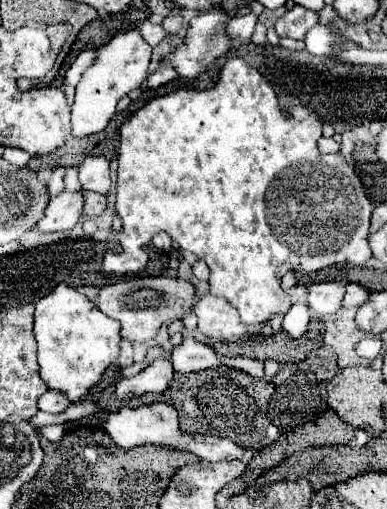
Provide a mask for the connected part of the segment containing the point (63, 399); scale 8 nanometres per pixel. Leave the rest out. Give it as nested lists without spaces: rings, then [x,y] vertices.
[[[47,391],[39,399],[39,409],[51,414],[61,414],[71,405],[69,399],[61,391]]]

